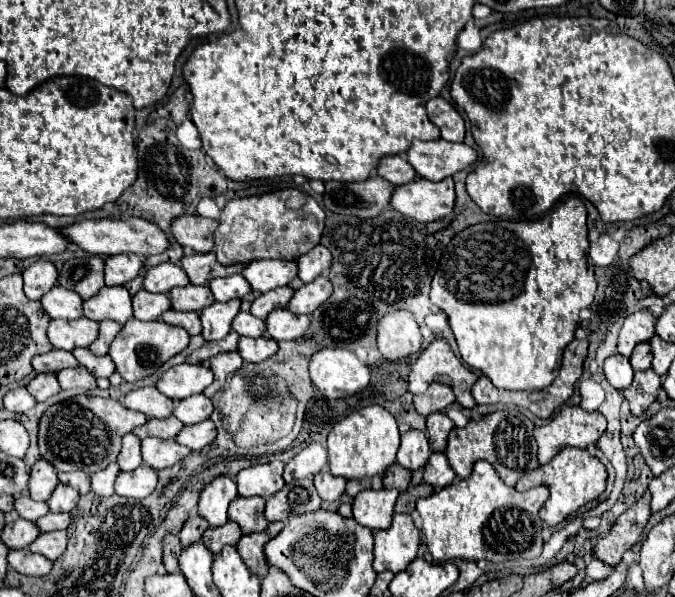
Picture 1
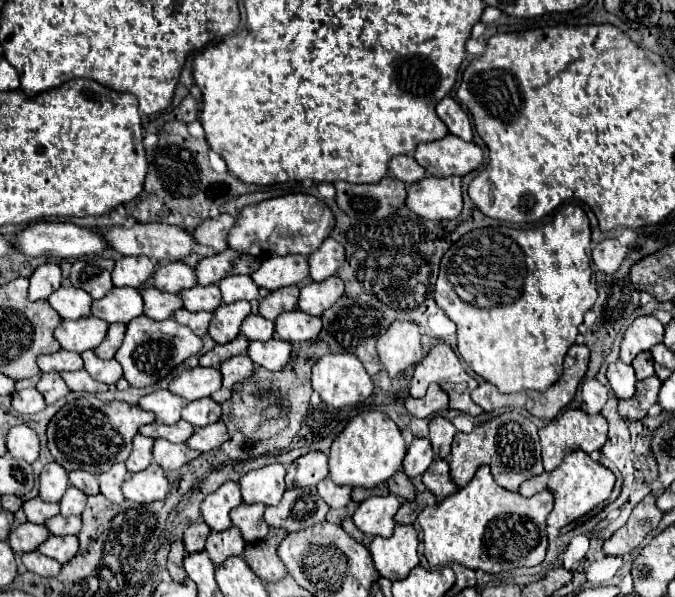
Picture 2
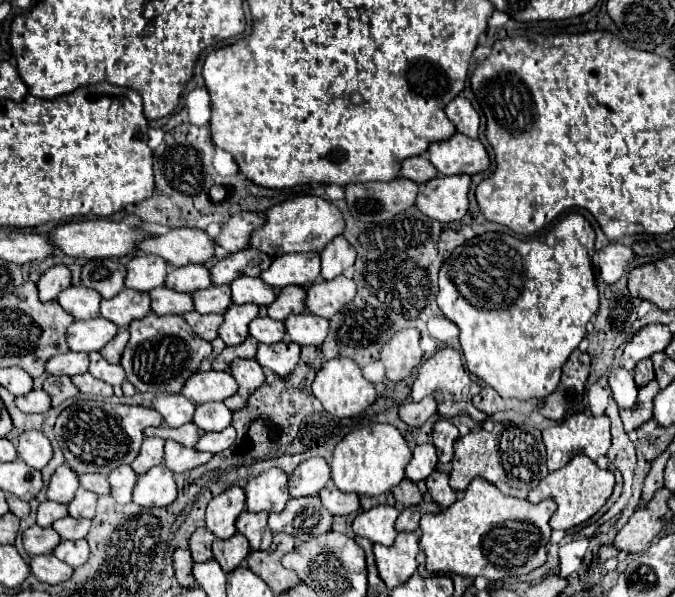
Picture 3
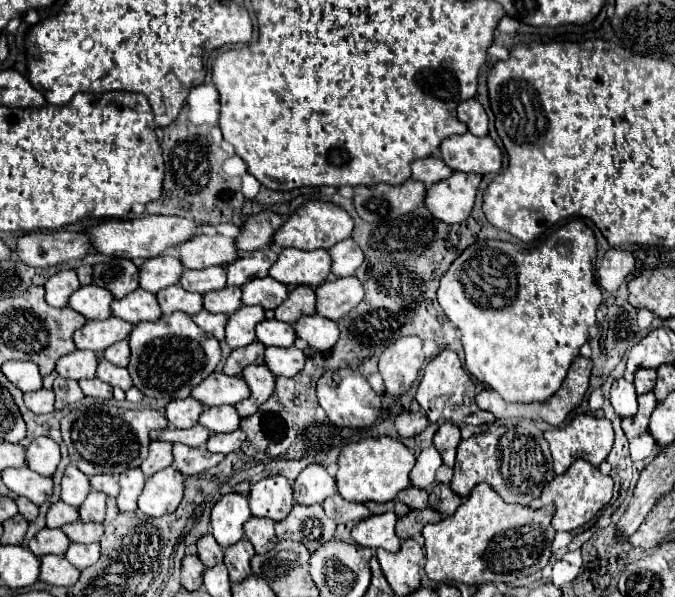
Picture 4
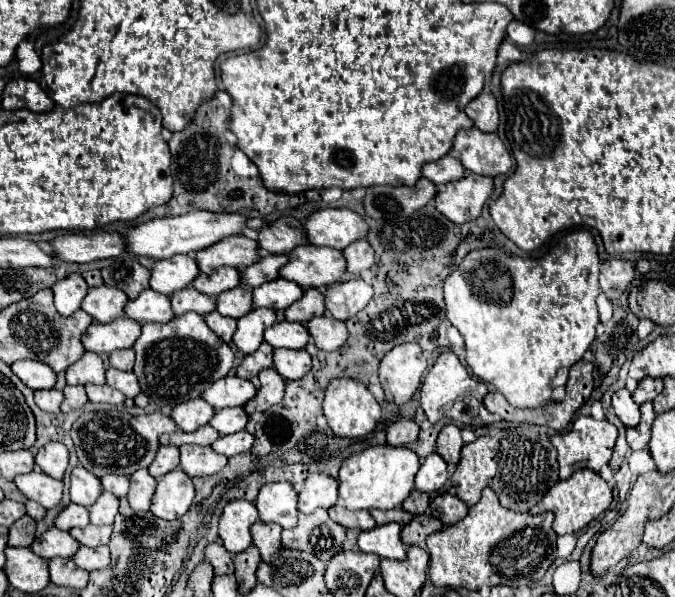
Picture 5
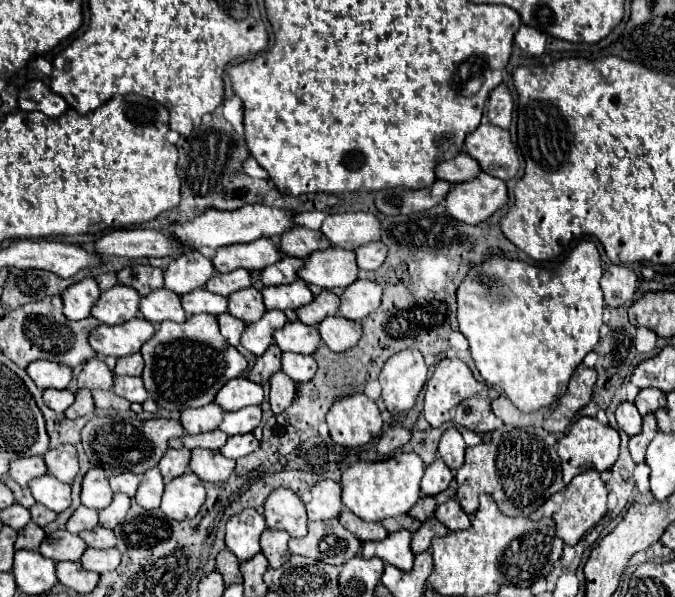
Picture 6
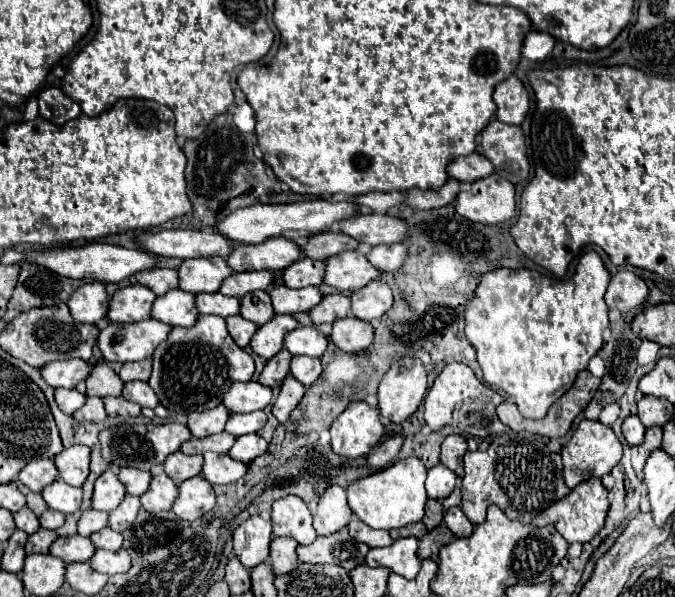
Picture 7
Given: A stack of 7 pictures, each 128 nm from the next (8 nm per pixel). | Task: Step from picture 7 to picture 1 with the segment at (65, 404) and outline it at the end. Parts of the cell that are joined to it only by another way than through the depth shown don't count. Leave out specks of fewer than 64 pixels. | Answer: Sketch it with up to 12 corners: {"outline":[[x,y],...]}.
{"outline":[[18,386],[4,396],[10,412],[24,414],[36,406],[36,398]]}

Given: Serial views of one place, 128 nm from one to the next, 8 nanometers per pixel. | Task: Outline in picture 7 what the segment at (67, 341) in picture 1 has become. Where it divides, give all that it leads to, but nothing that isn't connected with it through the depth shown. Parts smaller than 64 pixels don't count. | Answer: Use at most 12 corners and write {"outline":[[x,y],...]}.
{"outline":[[148,318],[108,322],[98,348],[108,362],[140,362],[172,332]]}

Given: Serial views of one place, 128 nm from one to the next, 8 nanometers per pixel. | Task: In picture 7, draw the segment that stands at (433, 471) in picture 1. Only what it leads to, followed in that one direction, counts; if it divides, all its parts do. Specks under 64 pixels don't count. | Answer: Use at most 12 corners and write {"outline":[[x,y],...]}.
{"outline":[[460,508],[446,510],[444,522],[458,538],[468,538],[472,522]]}

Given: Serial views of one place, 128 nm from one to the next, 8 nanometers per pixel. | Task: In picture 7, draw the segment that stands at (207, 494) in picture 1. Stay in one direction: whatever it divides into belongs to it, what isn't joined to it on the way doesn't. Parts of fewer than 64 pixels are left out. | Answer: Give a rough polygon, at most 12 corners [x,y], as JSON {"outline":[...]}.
{"outline":[[252,516],[234,530],[246,568],[268,560],[272,524]]}

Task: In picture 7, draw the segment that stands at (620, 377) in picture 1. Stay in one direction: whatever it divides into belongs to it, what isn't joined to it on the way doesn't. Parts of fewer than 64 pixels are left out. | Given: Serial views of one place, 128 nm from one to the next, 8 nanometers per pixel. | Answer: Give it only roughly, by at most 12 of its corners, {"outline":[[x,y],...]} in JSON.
{"outline":[[628,416],[622,436],[630,446],[644,442],[646,428],[640,418]]}

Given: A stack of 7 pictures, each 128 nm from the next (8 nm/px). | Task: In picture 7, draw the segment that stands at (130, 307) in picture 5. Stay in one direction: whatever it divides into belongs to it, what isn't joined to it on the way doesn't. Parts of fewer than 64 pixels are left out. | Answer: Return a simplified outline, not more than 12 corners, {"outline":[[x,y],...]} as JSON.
{"outline":[[184,290],[158,296],[152,318],[170,326],[198,320],[196,296]]}

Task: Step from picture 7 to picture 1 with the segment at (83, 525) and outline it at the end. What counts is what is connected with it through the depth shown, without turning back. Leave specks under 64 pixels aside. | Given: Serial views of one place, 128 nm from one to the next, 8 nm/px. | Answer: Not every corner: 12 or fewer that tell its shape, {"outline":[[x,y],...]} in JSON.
{"outline":[[26,494],[16,498],[20,518],[36,522],[50,512],[46,502]]}

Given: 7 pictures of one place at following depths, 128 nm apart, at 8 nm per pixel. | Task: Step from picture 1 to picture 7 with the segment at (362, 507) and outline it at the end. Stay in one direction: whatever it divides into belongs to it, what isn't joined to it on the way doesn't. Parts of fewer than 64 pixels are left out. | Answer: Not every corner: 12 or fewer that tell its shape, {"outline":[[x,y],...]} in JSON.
{"outline":[[400,538],[370,548],[366,564],[386,566],[414,580],[420,572],[418,540]]}

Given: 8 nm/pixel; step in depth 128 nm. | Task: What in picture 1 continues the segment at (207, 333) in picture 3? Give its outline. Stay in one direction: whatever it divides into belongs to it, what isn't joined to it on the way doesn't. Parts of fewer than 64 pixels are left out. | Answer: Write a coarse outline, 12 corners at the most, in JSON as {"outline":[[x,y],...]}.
{"outline":[[168,310],[162,320],[182,326],[190,334],[200,334],[198,312]]}

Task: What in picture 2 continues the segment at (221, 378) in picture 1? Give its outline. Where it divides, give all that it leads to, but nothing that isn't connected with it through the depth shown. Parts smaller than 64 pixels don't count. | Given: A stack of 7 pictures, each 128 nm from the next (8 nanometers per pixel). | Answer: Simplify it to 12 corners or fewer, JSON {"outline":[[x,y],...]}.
{"outline":[[248,354],[234,356],[220,366],[224,376],[220,392],[212,396],[218,404],[230,400],[234,386],[254,374]]}

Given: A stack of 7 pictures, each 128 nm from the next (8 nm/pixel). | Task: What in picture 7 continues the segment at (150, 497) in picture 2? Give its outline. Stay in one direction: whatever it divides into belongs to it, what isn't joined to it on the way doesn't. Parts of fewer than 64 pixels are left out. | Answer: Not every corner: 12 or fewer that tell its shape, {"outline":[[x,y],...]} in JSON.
{"outline":[[194,476],[180,484],[174,512],[200,520],[216,506],[208,480]]}

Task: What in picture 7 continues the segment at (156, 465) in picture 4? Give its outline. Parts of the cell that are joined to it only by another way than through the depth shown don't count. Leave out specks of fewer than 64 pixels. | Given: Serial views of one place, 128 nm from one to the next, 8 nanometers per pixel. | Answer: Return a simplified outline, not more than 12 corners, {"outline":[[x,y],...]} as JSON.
{"outline":[[174,452],[166,474],[176,484],[198,476],[204,458]]}

